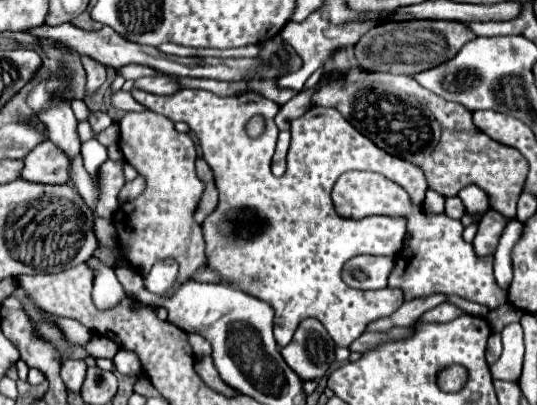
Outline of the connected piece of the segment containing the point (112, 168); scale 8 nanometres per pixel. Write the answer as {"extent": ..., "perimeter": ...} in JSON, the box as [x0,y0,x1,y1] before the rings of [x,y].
{"extent":[95,161,125,217],"perimeter":[[[105,161],[99,169],[97,177],[97,189],[99,189],[99,203],[95,213],[99,217],[111,217],[115,209],[119,207],[117,195],[123,189],[125,179],[121,171],[121,161]]]}

